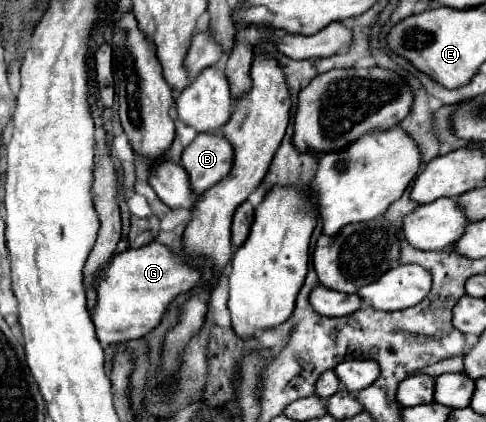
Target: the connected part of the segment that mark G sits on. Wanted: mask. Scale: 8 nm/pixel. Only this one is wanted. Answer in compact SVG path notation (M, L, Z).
M150 242L146 246L128 248L126 252L116 254L96 280L98 302L92 314L92 322L96 326L100 344L106 348L146 336L160 324L168 304L176 296L190 292L200 280L200 268L176 260L172 250L160 242Z

